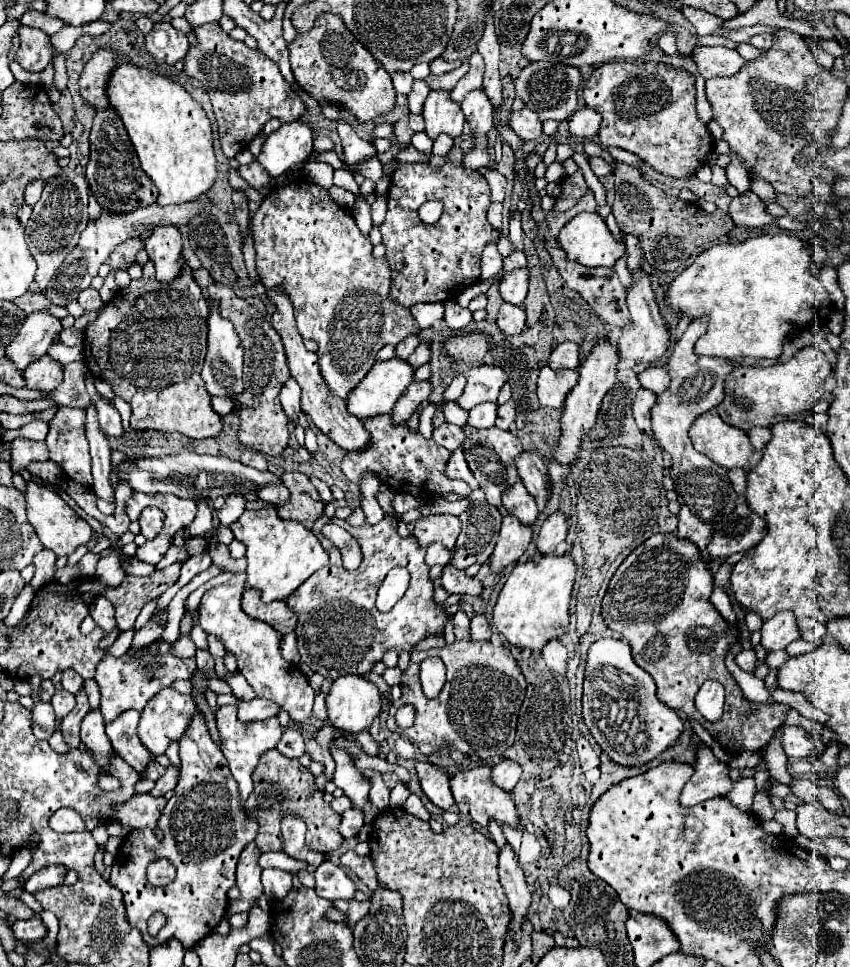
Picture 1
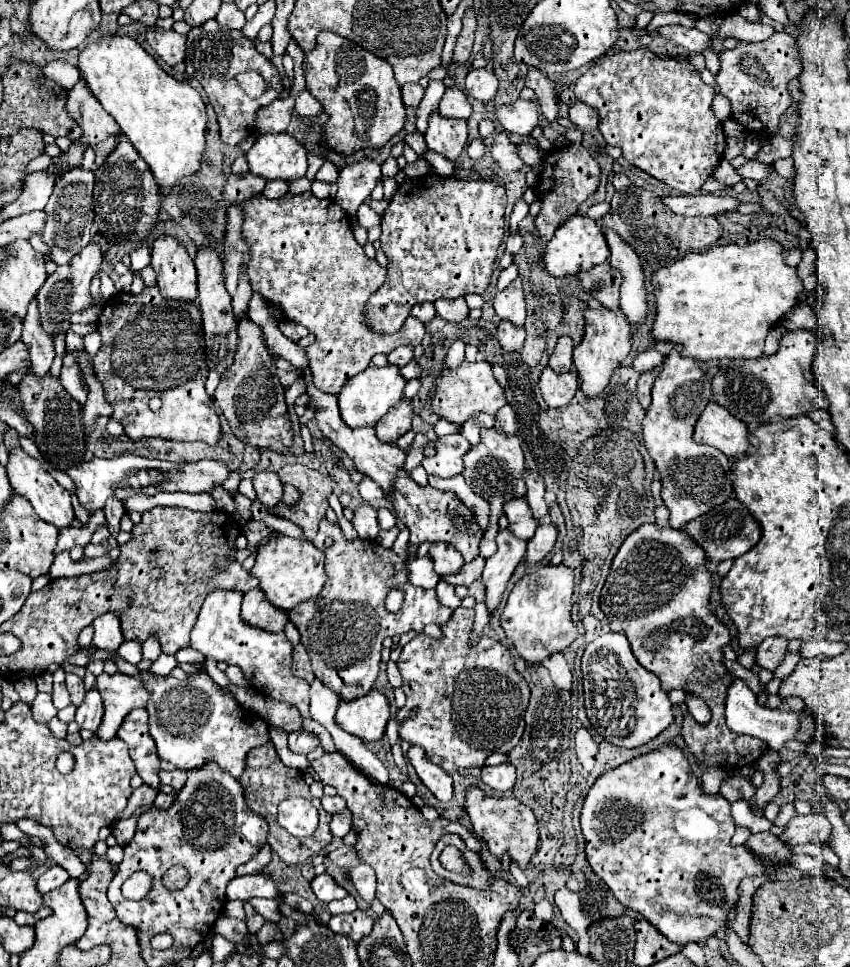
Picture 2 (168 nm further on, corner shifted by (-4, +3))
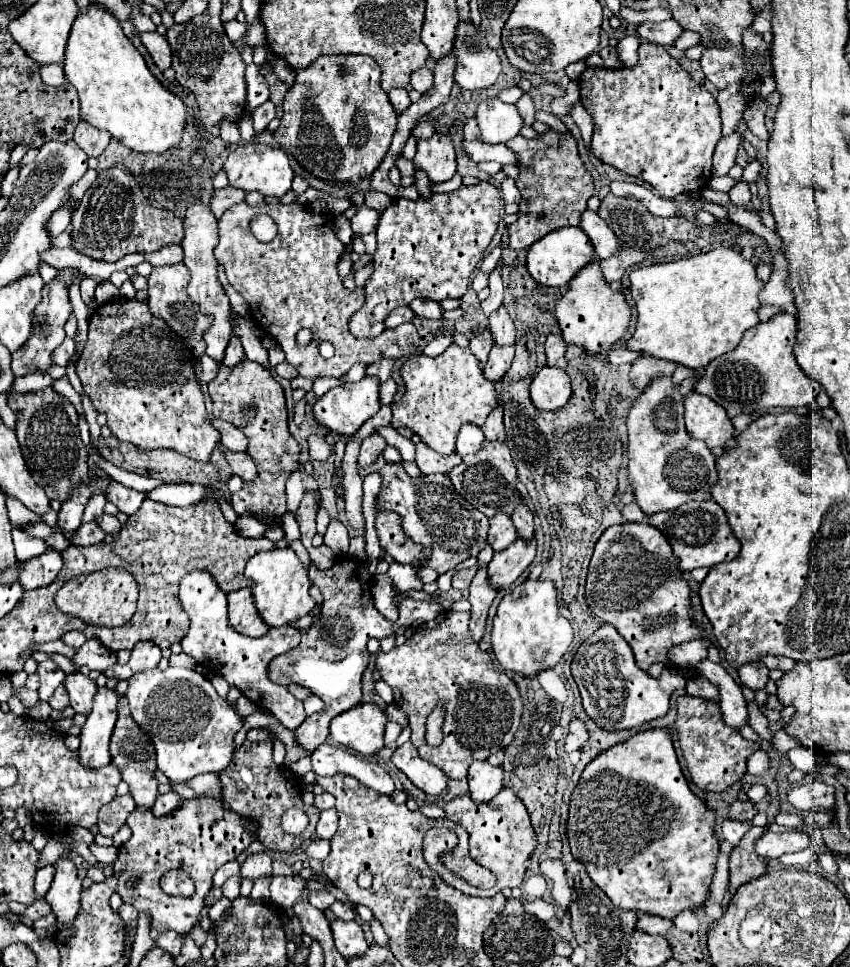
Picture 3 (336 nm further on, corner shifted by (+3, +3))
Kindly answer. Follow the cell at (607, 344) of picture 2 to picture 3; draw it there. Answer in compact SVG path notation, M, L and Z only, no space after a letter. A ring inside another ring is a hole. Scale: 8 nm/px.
M593 261L585 267L585 271L579 271L579 275L575 275L575 281L569 283L569 291L557 303L555 315L559 319L563 339L567 345L575 345L589 353L601 353L601 351L611 351L613 345L623 339L629 327L631 313L623 293L613 291L605 283L599 271L599 263Z

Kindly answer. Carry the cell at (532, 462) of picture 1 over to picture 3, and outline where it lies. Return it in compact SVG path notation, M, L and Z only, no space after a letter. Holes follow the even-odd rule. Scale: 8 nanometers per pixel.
M521 501L521 505L515 507L511 519L513 519L513 525L517 527L517 533L519 533L521 539L531 539L531 537L533 537L533 531L535 531L533 519L535 519L535 515L533 515L533 511L527 507L525 501Z

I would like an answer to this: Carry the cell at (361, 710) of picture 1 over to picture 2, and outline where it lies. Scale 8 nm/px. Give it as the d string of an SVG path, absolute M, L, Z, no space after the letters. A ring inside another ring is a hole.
M372 689L368 695L360 699L348 703L342 701L336 713L336 723L344 731L360 737L362 741L378 741L384 735L388 719L388 699L376 689Z

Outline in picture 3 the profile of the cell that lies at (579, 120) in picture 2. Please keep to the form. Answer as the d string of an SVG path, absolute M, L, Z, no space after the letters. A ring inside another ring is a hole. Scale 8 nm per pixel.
M571 81L565 95L561 99L553 99L551 103L551 111L553 115L557 117L565 117L571 113L571 109L579 103L579 87L577 87L577 81Z

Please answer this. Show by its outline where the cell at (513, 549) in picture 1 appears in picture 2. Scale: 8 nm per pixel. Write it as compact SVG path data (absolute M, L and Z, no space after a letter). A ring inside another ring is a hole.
M508 529L498 533L496 543L498 551L490 559L486 559L486 569L482 573L482 583L486 587L484 603L488 607L488 613L494 613L500 605L508 579L526 553L526 541L514 537Z

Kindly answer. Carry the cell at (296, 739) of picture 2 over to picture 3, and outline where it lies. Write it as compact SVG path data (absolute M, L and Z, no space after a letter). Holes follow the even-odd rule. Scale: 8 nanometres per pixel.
M349 555L337 557L337 561L325 571L311 563L309 579L323 593L321 617L319 621L311 623L307 631L301 633L301 643L295 649L273 659L269 675L271 679L275 679L275 683L283 685L299 683L325 701L325 709L321 713L307 717L293 731L295 741L305 751L315 751L315 747L325 743L325 739L329 737L329 721L341 711L347 711L361 703L361 677L369 663L367 641L373 637L377 639L389 637L401 627L423 625L435 619L443 609L437 603L415 603L411 597L407 597L399 603L399 619L397 621L385 619L373 605L371 573L367 569L367 563L351 559Z

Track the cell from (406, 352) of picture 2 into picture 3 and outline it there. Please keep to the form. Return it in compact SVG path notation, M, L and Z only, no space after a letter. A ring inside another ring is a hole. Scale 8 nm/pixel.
M383 359L383 361L375 363L375 365L369 365L367 367L367 375L375 375L383 383L383 381L387 381L391 377L393 365L395 365L395 359Z

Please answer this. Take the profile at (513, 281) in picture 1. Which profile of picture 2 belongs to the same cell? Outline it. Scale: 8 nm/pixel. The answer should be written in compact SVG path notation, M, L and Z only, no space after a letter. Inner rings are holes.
M514 279L506 291L496 293L494 311L502 321L510 321L514 327L522 327L526 319L526 303L522 293L522 281Z

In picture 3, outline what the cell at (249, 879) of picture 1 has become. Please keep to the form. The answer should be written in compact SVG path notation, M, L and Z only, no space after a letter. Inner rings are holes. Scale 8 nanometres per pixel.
M231 861L231 863L225 863L217 873L215 873L215 881L213 881L213 885L215 887L221 887L229 877L233 877L233 875L237 875L239 873L239 869L241 869L241 865L239 865L239 861Z

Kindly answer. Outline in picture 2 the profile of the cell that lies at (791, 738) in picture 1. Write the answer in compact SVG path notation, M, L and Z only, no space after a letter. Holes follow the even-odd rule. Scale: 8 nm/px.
M734 677L730 687L728 687L728 693L726 693L726 725L734 733L758 737L758 739L766 741L768 747L772 747L776 751L782 751L784 745L788 741L792 741L796 731L798 731L798 713L776 711L776 709L770 709L770 707L762 707L758 703L756 695L750 691L750 687L742 679Z

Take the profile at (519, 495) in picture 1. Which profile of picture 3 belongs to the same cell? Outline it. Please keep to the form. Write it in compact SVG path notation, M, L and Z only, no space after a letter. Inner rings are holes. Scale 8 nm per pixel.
M499 511L499 513L491 519L491 527L489 527L489 537L487 537L487 541L493 545L495 551L503 551L503 549L509 547L515 539L517 539L517 531L515 531L515 525L513 525L513 521L511 521L511 515Z

